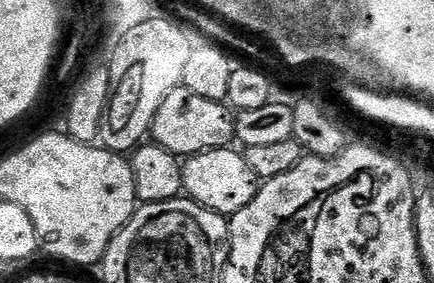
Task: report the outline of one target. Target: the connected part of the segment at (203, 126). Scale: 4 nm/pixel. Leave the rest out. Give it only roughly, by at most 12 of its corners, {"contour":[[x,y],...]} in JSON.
{"contour":[[177,88],[156,110],[152,140],[189,158],[236,140],[223,101]]}

